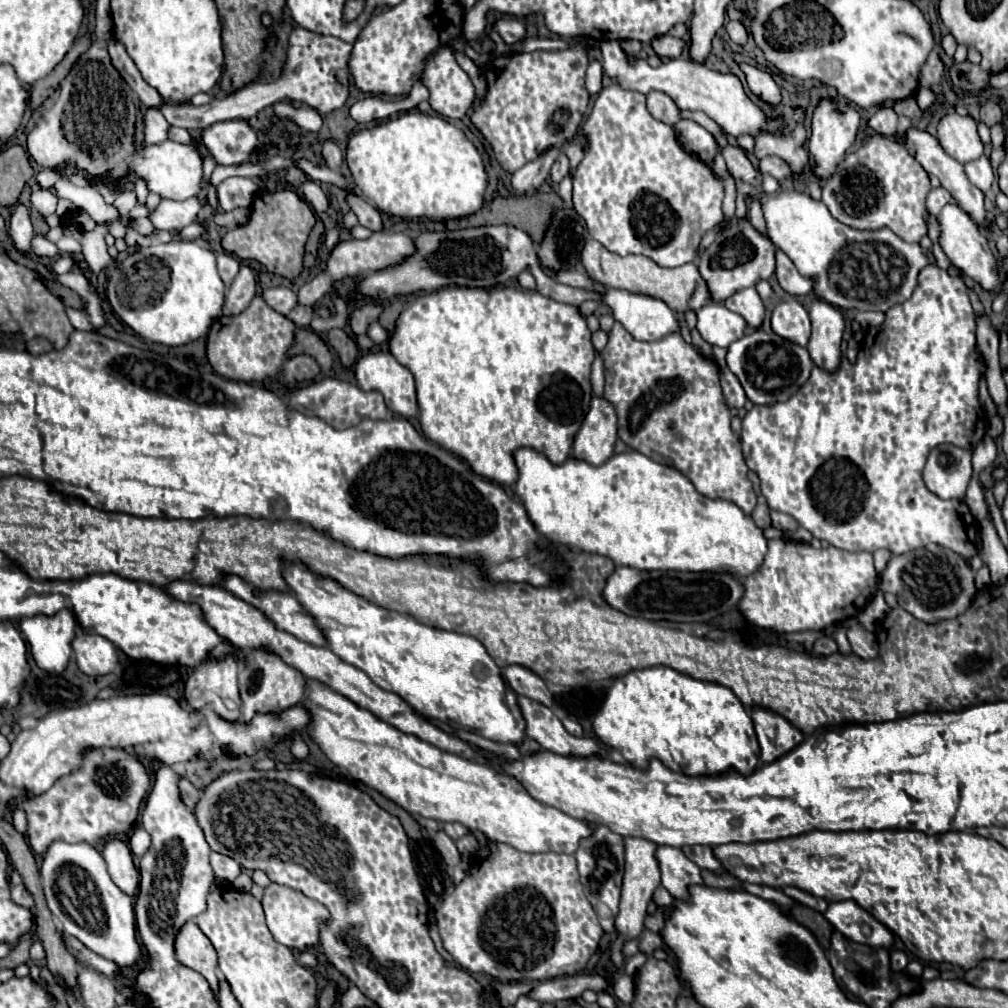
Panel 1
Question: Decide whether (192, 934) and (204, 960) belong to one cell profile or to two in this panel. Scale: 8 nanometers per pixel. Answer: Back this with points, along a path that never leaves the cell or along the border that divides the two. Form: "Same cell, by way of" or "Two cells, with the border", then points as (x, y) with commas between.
Same cell, by way of (199, 948)

